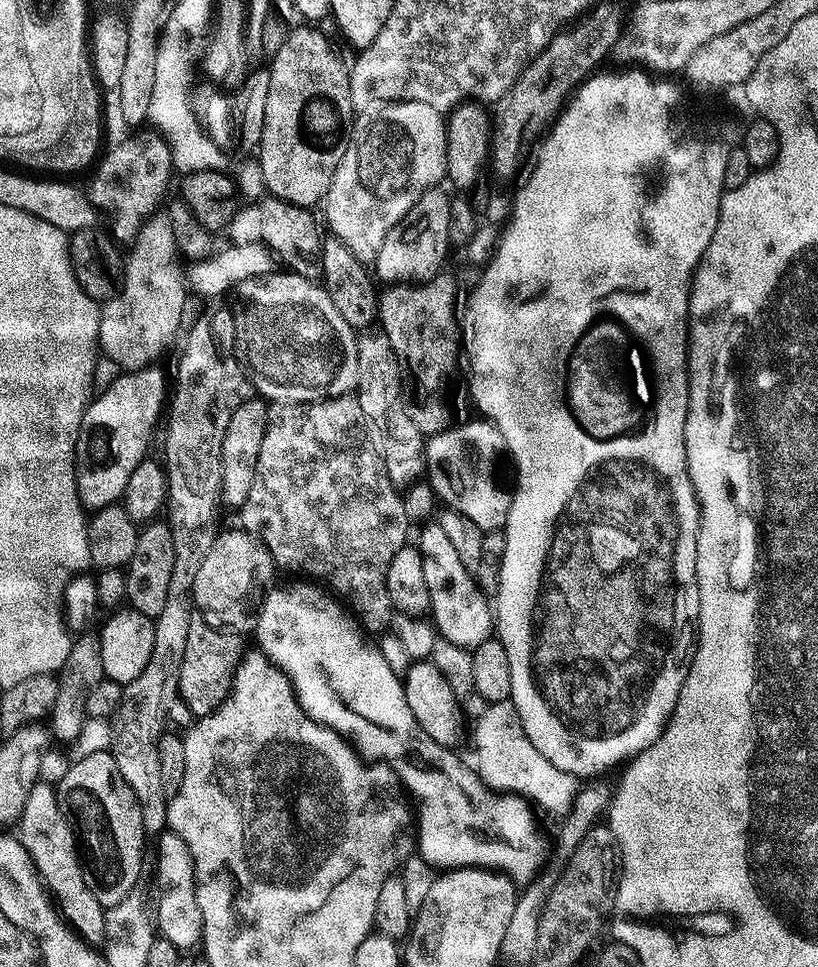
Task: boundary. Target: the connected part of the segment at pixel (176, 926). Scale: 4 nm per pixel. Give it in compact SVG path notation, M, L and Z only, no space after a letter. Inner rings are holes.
M170 830L159 833L156 844L156 888L160 893L154 896L154 919L159 935L169 940L175 948L187 950L204 939L202 910L198 910L198 894L194 878L194 862L190 850L178 834Z

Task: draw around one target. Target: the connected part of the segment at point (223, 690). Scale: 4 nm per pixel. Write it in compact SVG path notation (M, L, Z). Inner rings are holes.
M200 614L193 615L180 666L174 673L175 687L176 684L180 687L180 696L185 706L192 708L193 717L207 716L228 695L233 671L246 650L246 645L235 635L237 633L232 630L211 629Z

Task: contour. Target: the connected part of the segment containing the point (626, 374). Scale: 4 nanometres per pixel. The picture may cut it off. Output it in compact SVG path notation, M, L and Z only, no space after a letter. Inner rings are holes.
M612 324L596 328L584 344L576 344L568 361L572 375L572 404L580 408L580 420L584 420L588 432L596 432L596 436L612 436L612 432L628 428L628 424L640 416L640 408L648 404L648 388L644 388L640 356L636 356L636 348L624 340L620 328L612 328Z

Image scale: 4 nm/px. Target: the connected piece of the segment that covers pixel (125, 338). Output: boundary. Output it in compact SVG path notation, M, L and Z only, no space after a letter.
M153 218L141 229L134 241L132 254L127 256L126 263L122 268L122 283L119 285L115 296L110 300L103 301L100 309L100 325L98 334L100 342L99 351L104 352L117 364L117 369L131 370L133 368L146 368L171 342L184 320L184 303L190 297L186 287L186 272L182 265L182 257L176 250L174 242L174 230L168 225L167 219Z

